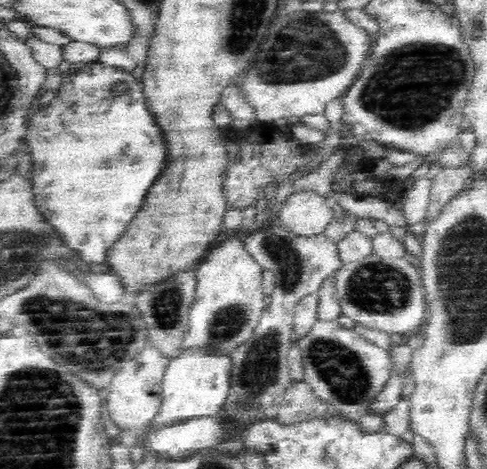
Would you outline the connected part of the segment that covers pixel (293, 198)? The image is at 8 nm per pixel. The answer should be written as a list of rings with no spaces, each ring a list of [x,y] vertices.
[[[311,190],[295,192],[283,202],[278,220],[299,235],[323,233],[334,217],[333,207],[332,201],[323,194]]]

